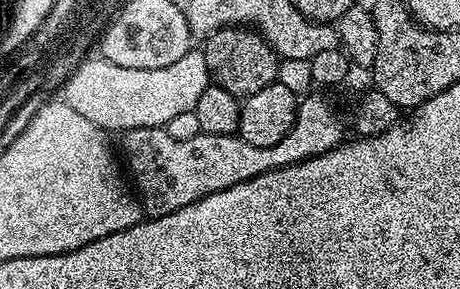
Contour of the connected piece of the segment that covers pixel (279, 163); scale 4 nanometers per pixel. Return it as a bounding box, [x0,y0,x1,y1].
[121,94,345,218]

